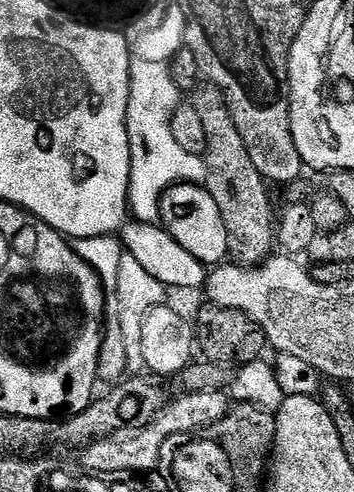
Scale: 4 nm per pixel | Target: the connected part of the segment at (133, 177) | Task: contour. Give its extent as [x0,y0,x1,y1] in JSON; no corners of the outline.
[128,59,208,225]

